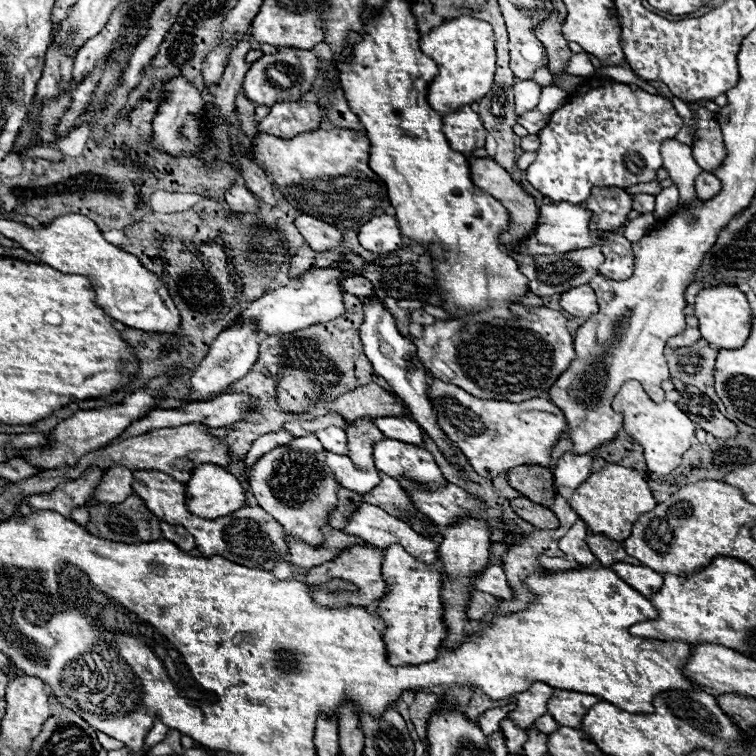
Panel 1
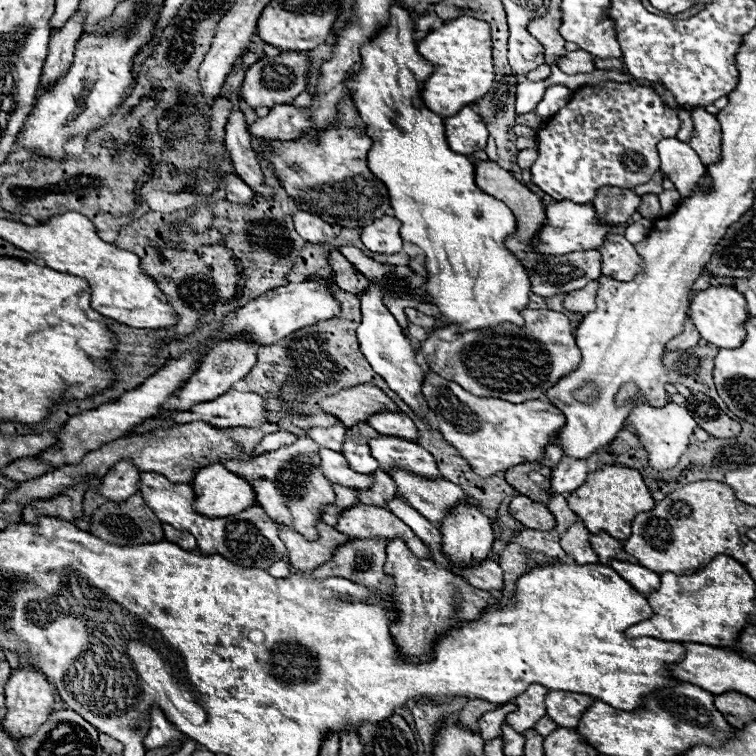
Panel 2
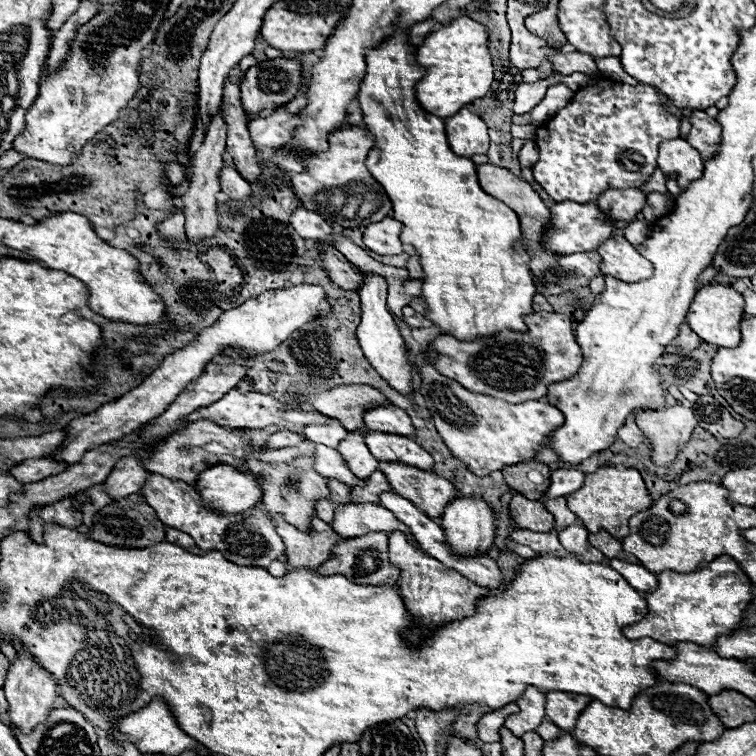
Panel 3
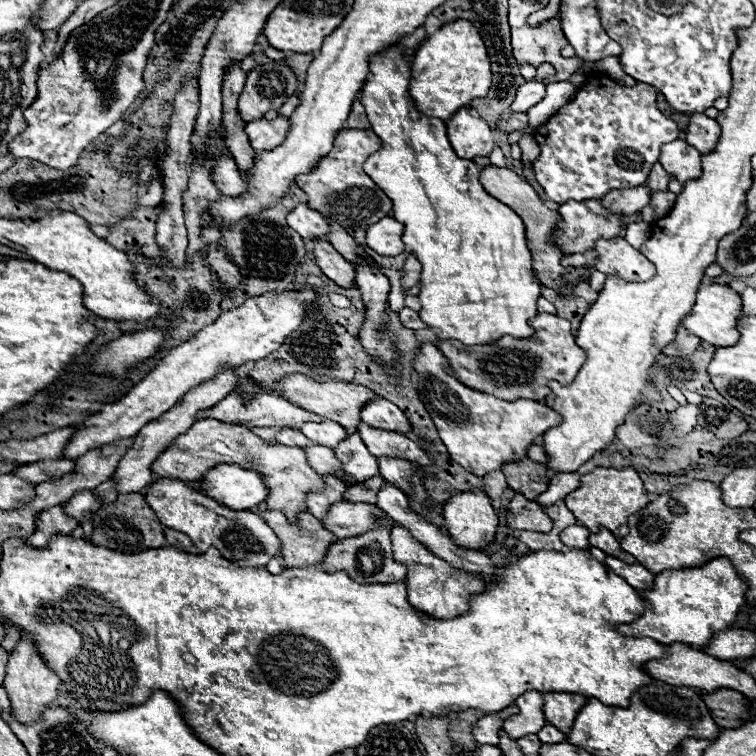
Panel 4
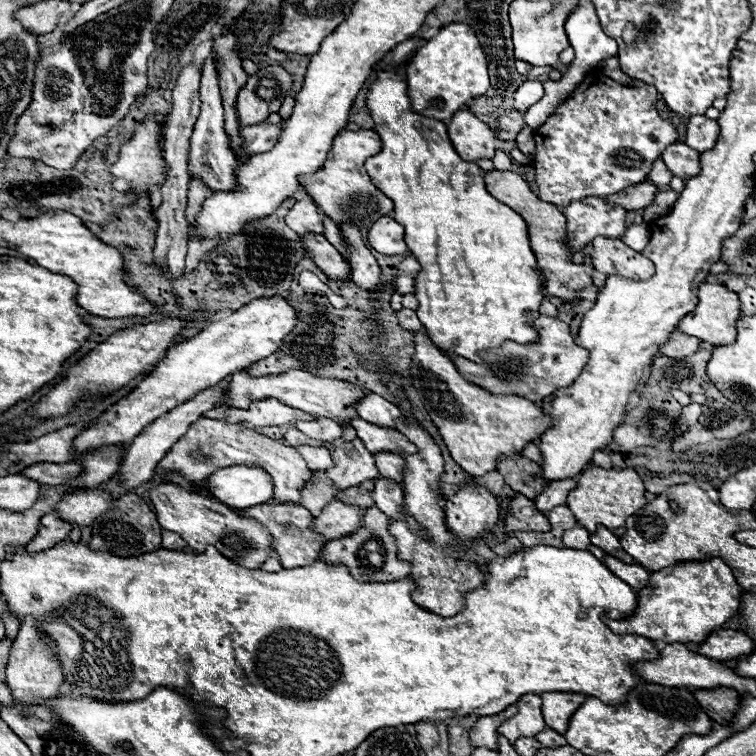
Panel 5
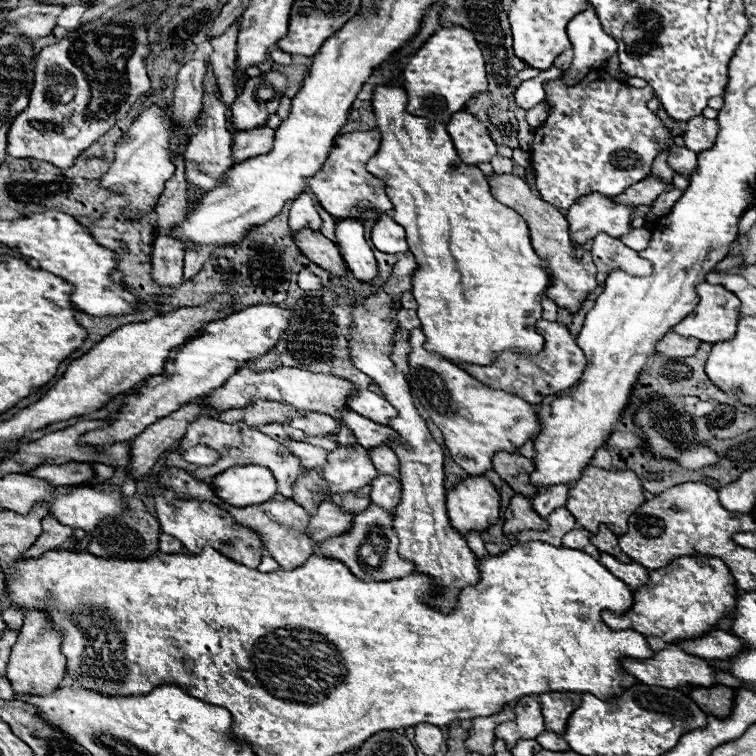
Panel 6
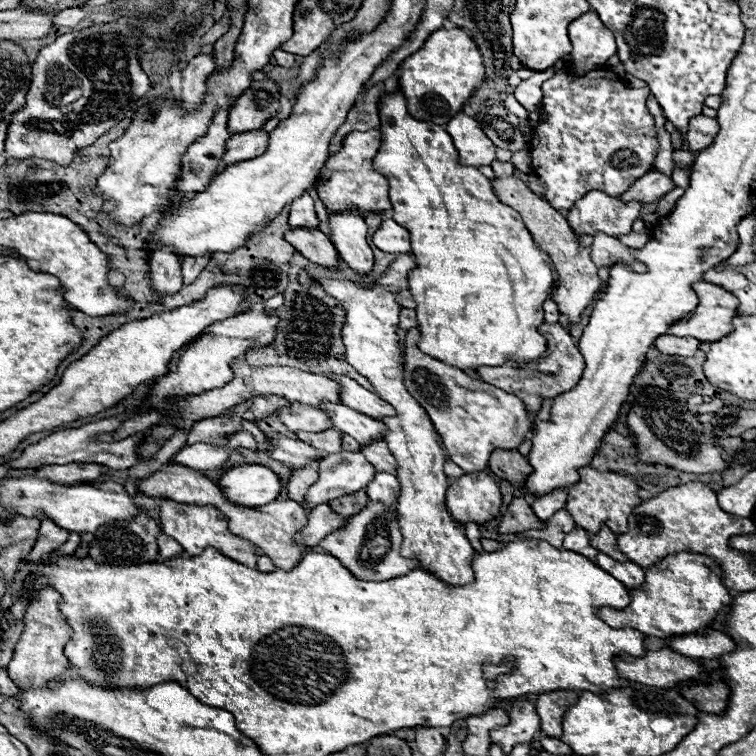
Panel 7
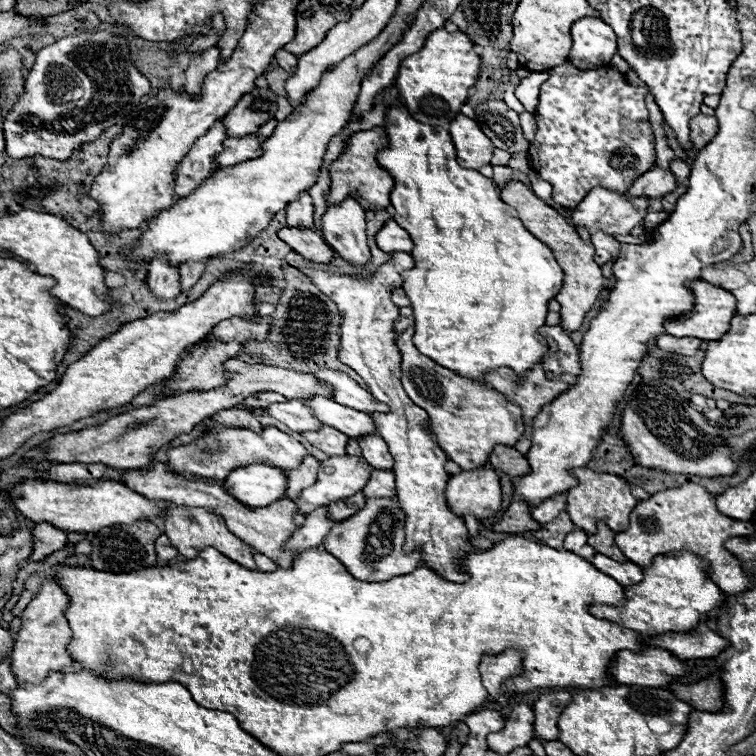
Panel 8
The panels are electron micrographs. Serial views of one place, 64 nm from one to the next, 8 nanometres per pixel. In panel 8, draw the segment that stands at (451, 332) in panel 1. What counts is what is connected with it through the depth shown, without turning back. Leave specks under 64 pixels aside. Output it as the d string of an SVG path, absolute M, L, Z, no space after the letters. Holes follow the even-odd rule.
M542 326L540 328L542 336L548 338L550 350L548 354L540 360L540 364L536 364L530 372L526 372L522 378L518 378L514 372L510 372L510 368L498 368L494 372L486 374L486 382L502 392L508 400L514 400L514 404L518 404L522 408L522 420L524 426L530 428L534 416L540 412L540 408L548 402L552 402L560 392L564 392L566 388L570 388L576 382L576 376L580 374L580 356L578 356L578 348L572 344L570 336L562 330L562 326ZM546 372L546 374L542 374ZM552 372L552 374L548 374ZM520 380L520 384L518 384Z

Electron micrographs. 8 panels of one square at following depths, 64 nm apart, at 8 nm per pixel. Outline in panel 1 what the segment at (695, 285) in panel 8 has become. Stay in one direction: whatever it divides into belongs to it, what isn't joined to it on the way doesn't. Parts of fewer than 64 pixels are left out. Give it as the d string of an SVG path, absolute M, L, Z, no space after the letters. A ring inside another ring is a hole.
M716 286L700 290L694 304L694 316L698 318L702 338L716 348L740 348L748 340L752 312L746 296L734 286Z

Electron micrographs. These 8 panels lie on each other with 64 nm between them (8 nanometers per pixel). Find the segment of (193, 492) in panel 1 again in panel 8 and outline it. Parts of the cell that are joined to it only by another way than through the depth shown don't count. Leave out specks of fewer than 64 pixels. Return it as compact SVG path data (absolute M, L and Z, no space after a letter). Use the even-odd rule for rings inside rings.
M250 464L236 468L222 486L246 506L266 506L286 496L288 476L282 468L268 464Z

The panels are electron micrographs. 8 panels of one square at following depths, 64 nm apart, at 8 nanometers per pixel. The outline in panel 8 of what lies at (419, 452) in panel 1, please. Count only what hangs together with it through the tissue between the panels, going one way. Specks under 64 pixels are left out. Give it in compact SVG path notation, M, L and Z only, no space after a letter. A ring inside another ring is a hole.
M314 396L314 398L306 398L302 402L318 416L318 420L322 424L338 428L340 432L346 432L346 436L350 436L350 438L360 438L360 436L376 432L370 414L342 406L342 404L334 402L332 398Z

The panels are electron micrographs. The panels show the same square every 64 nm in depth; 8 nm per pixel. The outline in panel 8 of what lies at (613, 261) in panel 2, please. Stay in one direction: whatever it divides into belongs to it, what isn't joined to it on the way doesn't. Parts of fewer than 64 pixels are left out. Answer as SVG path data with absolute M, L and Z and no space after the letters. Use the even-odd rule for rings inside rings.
M596 232L596 234L590 236L590 240L592 240L594 248L596 248L594 260L596 260L598 264L606 264L606 262L610 262L612 258L618 258L618 256L620 256L620 242L614 240L612 236L608 236L608 234L604 234L604 232Z

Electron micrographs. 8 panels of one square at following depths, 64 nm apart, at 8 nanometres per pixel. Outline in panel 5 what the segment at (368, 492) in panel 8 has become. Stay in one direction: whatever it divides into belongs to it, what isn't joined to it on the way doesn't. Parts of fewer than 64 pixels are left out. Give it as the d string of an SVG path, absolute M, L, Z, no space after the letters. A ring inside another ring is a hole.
M378 478L372 498L376 502L376 506L390 518L390 520L404 520L402 516L402 500L404 500L404 492L402 486L394 480L388 478Z

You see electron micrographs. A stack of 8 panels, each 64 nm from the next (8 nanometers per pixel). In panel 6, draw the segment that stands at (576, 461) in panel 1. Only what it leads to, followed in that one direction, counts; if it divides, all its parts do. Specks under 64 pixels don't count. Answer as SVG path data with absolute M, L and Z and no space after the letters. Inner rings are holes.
M562 484L562 486L554 486L550 490L546 488L546 490L538 492L532 498L532 506L540 516L548 516L552 510L564 506L566 498L568 498L568 484Z

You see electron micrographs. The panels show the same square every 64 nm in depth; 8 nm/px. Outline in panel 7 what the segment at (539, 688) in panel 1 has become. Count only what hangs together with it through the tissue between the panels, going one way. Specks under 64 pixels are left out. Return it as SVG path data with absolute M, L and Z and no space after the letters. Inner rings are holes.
M518 700L510 710L510 724L490 732L490 740L492 744L500 746L504 754L510 754L510 750L516 744L530 742L538 734L540 734L540 720L534 704L528 700Z

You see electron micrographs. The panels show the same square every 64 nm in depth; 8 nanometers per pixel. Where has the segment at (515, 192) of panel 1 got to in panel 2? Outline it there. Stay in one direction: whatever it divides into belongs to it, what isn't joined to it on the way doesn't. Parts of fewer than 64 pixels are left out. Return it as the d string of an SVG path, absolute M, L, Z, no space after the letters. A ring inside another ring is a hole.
M488 160L488 162L476 162L476 184L478 184L478 188L482 188L486 194L490 194L490 196L502 200L502 202L514 212L514 216L516 216L518 230L516 230L514 236L510 236L510 238L506 240L506 246L508 246L510 250L522 252L522 256L530 258L530 260L526 262L526 268L536 268L540 262L544 262L546 258L544 258L542 254L538 254L538 252L532 250L532 240L534 240L536 234L540 232L540 228L542 228L542 224L544 224L544 218L546 218L546 210L544 210L544 206L542 206L542 200L540 200L534 192L530 192L522 182L518 182L508 170L500 168L498 164L494 164L494 162L490 162L490 160Z

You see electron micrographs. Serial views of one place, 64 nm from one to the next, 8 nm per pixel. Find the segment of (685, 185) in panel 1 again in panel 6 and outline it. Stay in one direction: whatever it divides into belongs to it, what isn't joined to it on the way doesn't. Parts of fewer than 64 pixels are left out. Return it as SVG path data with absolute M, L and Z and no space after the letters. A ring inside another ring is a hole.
M670 146L670 154L668 154L668 164L674 168L674 172L680 174L692 174L696 170L696 152L688 150L688 148L678 148L678 146Z

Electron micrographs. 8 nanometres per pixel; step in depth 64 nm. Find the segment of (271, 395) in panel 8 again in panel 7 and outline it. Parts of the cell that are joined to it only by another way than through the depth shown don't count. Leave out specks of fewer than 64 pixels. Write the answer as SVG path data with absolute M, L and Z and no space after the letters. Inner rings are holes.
M254 396L252 400L246 400L234 408L230 408L230 412L236 412L238 416L244 416L246 420L262 420L266 416L274 416L274 410L286 406L286 400L280 396Z

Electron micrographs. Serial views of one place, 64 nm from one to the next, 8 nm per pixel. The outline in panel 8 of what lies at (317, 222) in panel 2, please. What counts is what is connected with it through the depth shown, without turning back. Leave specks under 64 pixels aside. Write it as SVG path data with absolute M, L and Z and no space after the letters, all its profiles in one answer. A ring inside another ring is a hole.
M302 192L298 200L290 202L286 206L286 220L288 226L304 226L310 228L314 224L314 208L312 208L312 198L308 196L308 192Z

